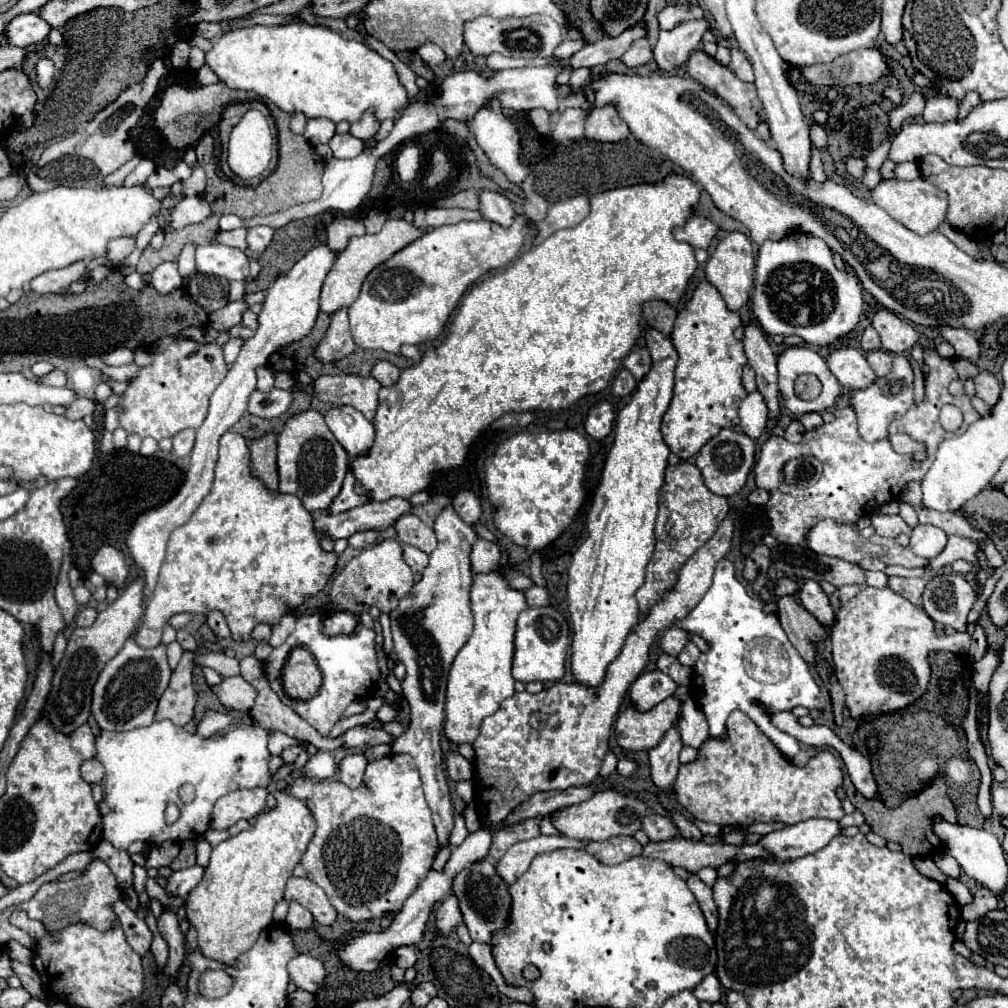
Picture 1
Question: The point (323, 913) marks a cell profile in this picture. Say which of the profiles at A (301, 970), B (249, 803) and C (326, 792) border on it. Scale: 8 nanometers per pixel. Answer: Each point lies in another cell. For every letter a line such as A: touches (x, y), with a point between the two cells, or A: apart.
A: apart
B: apart
C: touches (324, 893)

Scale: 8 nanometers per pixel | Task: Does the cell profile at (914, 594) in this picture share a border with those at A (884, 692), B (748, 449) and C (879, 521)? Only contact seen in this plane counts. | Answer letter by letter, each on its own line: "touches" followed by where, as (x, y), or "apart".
A: touches (903, 596)
B: apart
C: apart

